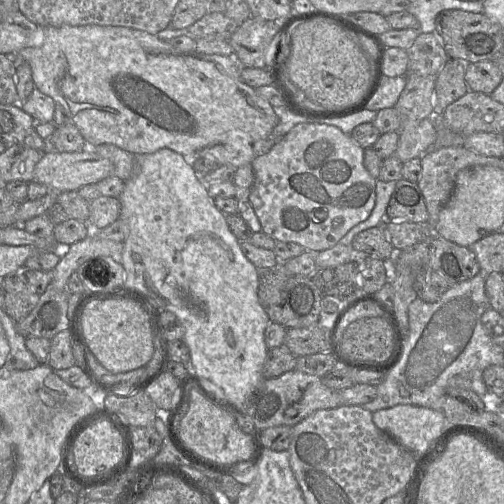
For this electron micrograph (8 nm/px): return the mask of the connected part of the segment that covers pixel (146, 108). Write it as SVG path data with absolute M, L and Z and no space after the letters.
M96 24L60 27L38 28L28 40L28 47L20 50L14 59L17 63L26 62L32 72L35 87L43 94L51 97L56 104L61 104L69 110L72 121L80 130L88 146L112 144L134 155L155 153L160 149L168 148L181 154L185 160L197 158L212 159L220 165L230 165L235 168L251 164L255 159L255 145L267 138L278 123L278 111L282 108L273 106L263 97L259 96L256 89L244 83L241 71L244 66L231 55L203 54L196 51L180 51L174 48L169 41L160 39L157 35L148 32L123 27L103 26Z

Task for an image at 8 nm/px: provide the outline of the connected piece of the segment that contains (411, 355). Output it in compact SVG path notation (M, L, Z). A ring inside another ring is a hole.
M480 269L480 272L477 275L475 275L473 278L457 283L455 285L450 285L448 290L440 296L438 301L434 303L428 303L428 302L421 300L419 297L417 297L409 305L409 308L408 308L408 320L409 320L408 336L404 335L403 351L402 351L402 354L397 364L387 373L385 373L384 380L379 385L377 385L376 397L371 402L366 403L364 405L358 405L358 406L362 406L364 409L369 410L370 412L375 412L380 409L390 408L390 407L393 407L399 404L411 404L411 405L422 406L422 407L427 407L427 408L442 411L448 389L465 388L465 389L468 389L468 390L471 390L477 393L480 396L488 396L487 387L484 383L482 373L484 369L486 369L487 367L491 365L502 366L502 362L503 362L502 345L497 345L492 341L485 327L481 323L481 316L487 309L490 308L490 303L485 293L485 281L486 281L486 277L488 274L490 273L484 272Z

